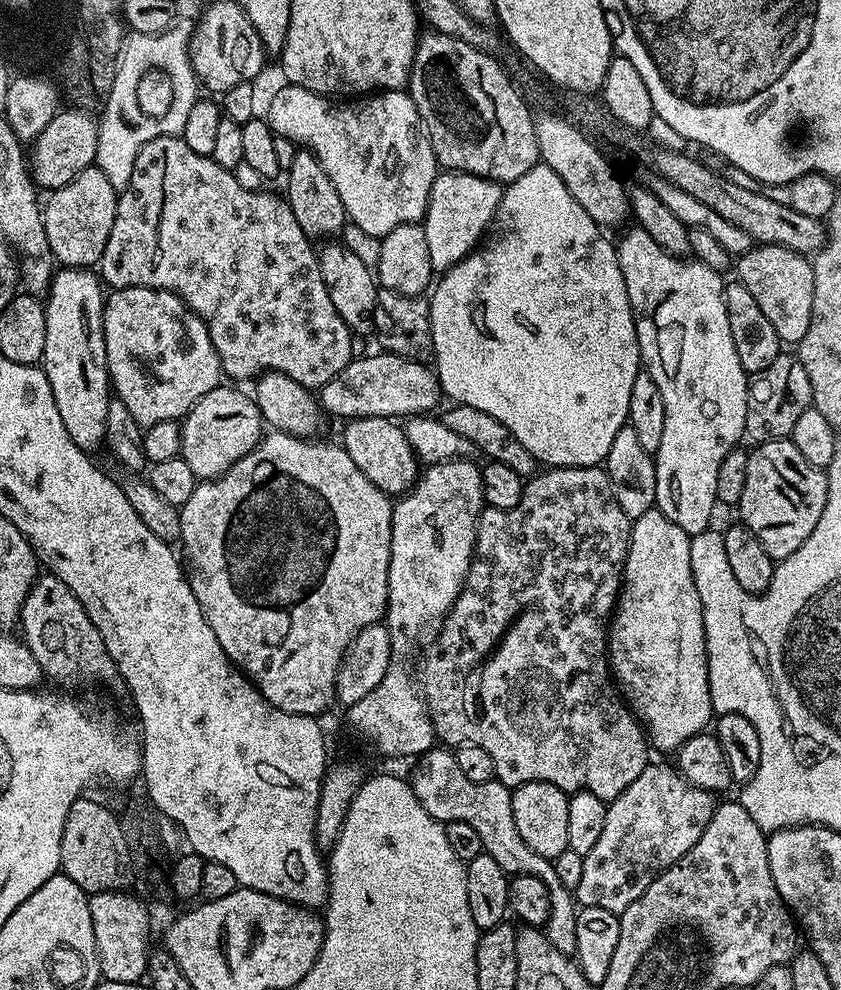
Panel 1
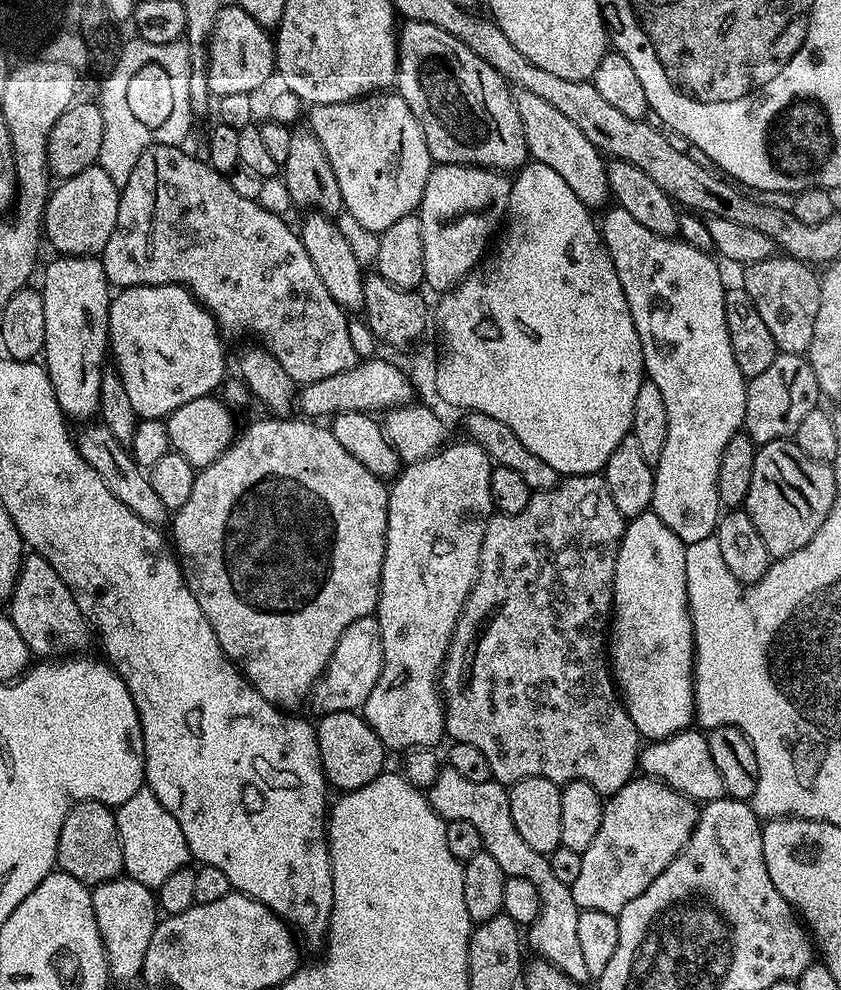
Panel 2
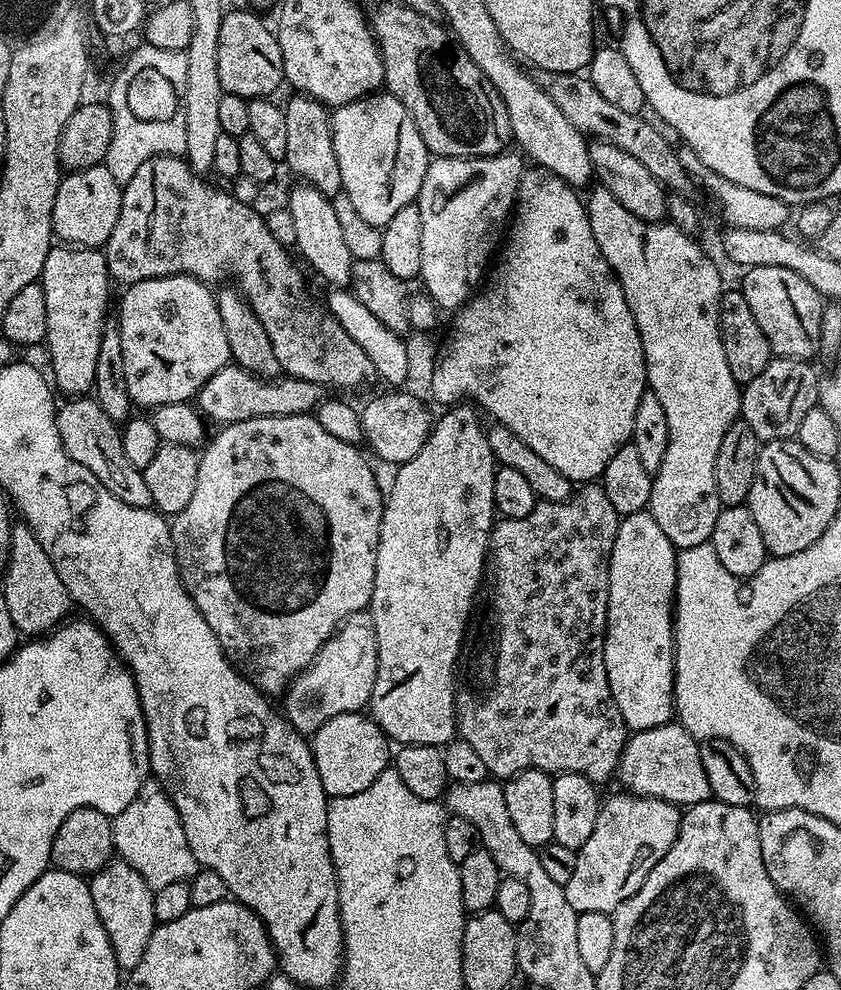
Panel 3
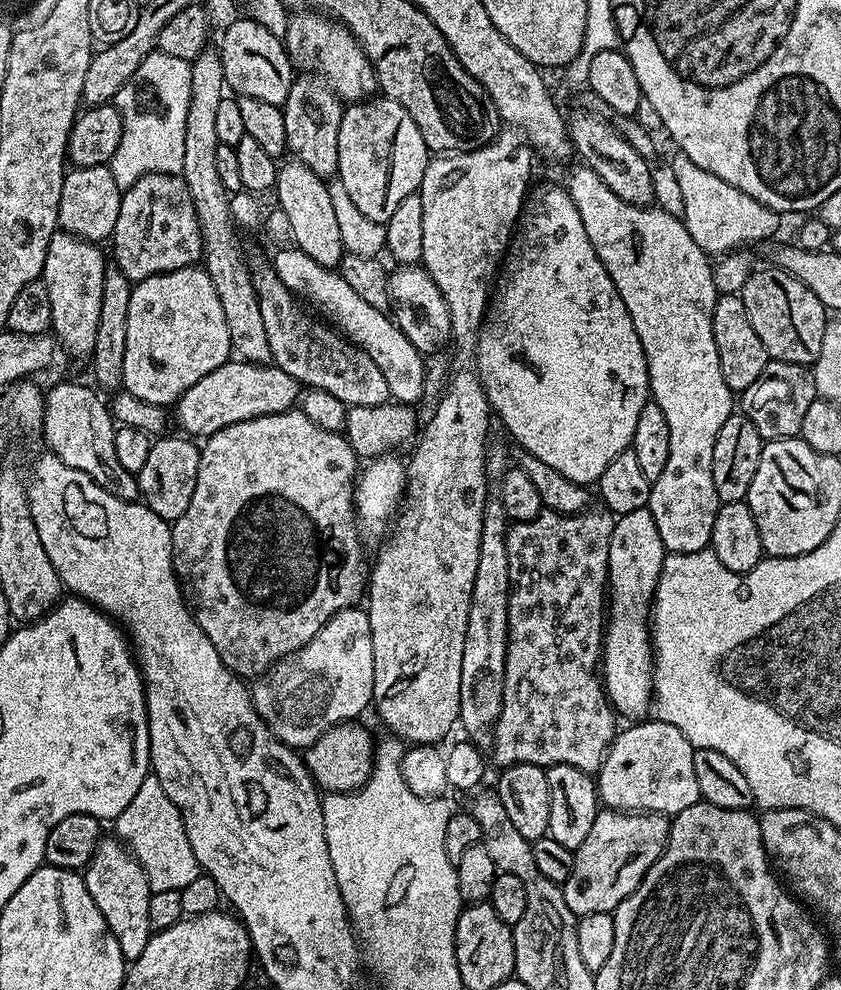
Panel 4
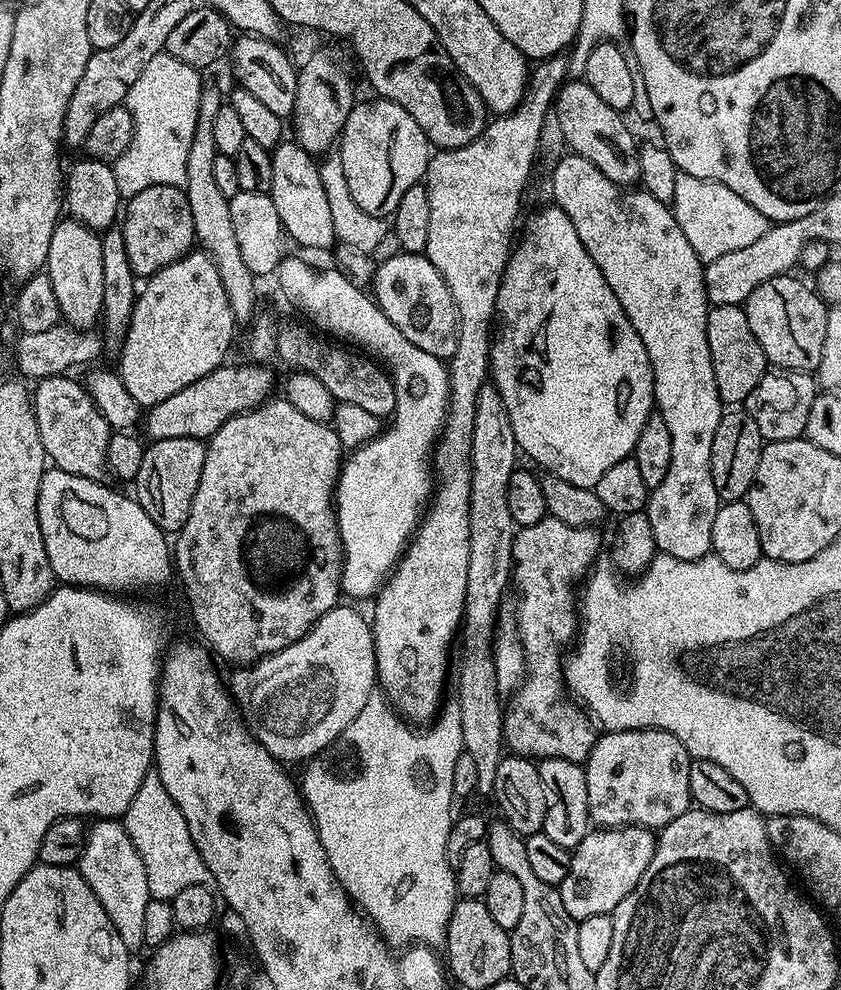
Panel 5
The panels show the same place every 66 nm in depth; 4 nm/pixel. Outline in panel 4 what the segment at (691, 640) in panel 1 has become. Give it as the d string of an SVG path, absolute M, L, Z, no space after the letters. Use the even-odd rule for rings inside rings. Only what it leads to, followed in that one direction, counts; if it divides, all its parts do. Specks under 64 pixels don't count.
M648 507L616 516L614 534L610 534L607 587L610 603L606 608L606 631L602 639L602 679L609 702L628 722L643 721L654 708L650 613L665 555L662 534L658 534L658 526L654 526Z

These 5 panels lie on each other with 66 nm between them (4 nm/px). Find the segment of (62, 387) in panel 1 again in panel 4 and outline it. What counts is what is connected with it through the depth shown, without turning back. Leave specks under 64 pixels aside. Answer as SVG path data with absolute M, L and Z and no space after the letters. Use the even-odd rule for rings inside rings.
M58 230L50 238L50 246L46 250L46 262L44 263L44 275L42 277L46 290L50 290L50 318L52 319L52 327L50 329L51 335L56 337L56 343L61 349L64 348L72 356L84 356L84 358L91 357L94 350L94 337L98 335L98 314L102 310L102 278L104 277L104 265L106 263L106 256L99 252L97 245L90 240L83 240L77 236L72 236L70 233Z

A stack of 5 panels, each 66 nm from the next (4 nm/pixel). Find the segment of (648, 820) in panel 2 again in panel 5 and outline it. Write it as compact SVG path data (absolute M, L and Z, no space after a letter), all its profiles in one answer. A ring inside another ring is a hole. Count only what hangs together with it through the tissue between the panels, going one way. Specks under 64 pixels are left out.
M610 828L600 833L589 833L588 837L572 852L570 874L566 874L564 881L558 885L560 897L562 898L562 906L566 906L566 914L570 914L570 918L574 918L579 922L586 918L590 918L594 914L611 914L615 912L618 902L622 902L622 898L626 898L626 894L630 894L630 890L634 890L634 886L638 886L638 878L644 873L646 866L650 866L650 858L654 858L654 854L656 853L656 841L657 837L647 828Z

